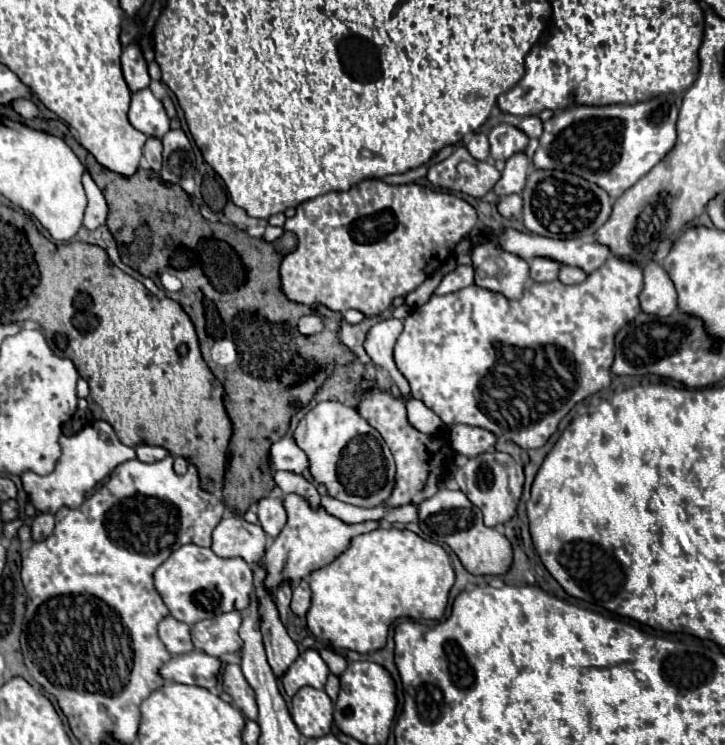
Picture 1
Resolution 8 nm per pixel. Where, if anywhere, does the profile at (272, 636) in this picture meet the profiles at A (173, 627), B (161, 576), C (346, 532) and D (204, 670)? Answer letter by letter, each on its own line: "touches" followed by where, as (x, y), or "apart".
A: apart
B: touches (253, 580)
C: touches (262, 582)
D: apart

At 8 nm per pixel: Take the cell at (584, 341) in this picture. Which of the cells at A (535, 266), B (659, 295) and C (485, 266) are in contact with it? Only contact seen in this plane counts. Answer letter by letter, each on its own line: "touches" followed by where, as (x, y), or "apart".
A: touches (543, 282)
B: touches (640, 290)
C: touches (502, 294)

